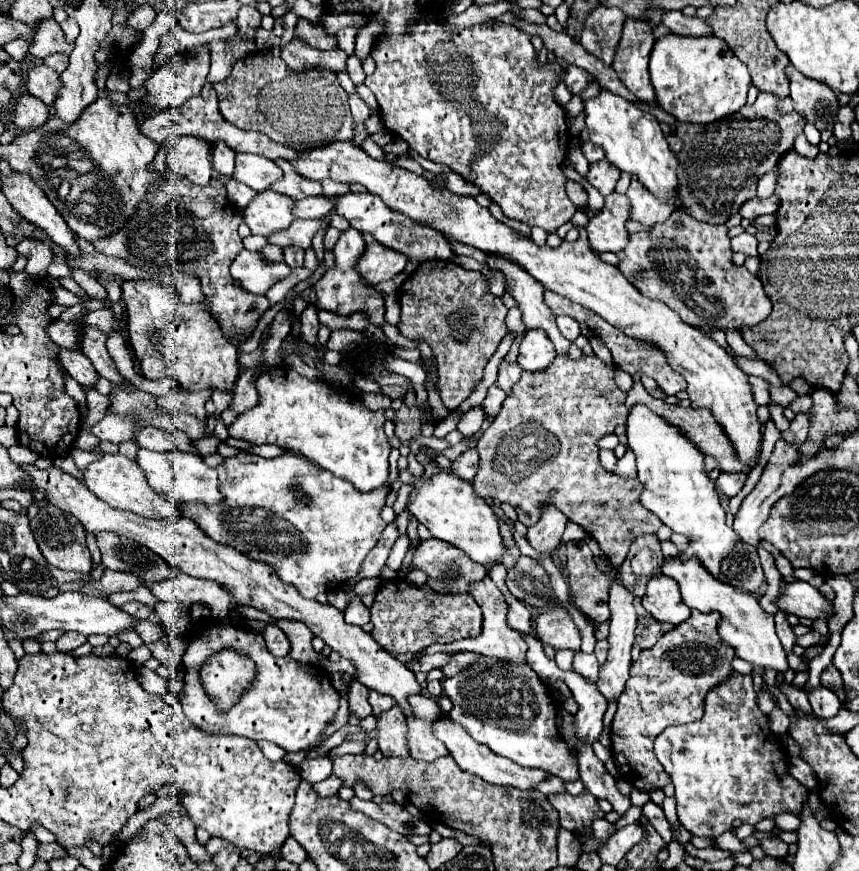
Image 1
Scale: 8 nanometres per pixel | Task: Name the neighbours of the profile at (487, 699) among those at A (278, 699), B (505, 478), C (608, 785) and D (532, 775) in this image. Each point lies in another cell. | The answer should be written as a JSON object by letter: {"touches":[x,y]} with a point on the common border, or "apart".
{"A":"apart","B":"apart","C":{"touches":[577,767]},"D":{"touches":[492,750]}}

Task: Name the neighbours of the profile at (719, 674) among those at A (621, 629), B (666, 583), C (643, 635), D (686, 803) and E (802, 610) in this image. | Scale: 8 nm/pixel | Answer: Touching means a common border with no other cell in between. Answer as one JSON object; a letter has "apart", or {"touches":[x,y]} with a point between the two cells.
{"A":{"touches":[626,682]},"B":{"touches":[685,619]},"C":{"touches":[653,645]},"D":{"touches":[682,724]},"E":"apart"}

